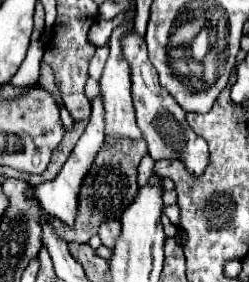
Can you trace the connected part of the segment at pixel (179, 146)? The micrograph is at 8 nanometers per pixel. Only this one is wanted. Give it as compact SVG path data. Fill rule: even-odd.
M128 32L122 36L122 54L126 56L126 62L130 64L130 80L132 80L132 98L136 108L136 120L138 128L144 134L144 140L148 142L148 154L154 160L162 158L180 158L188 172L194 176L200 176L208 164L208 144L192 132L192 128L186 122L186 112L176 104L176 100L160 86L158 74L154 66L148 60L146 42L138 32Z

